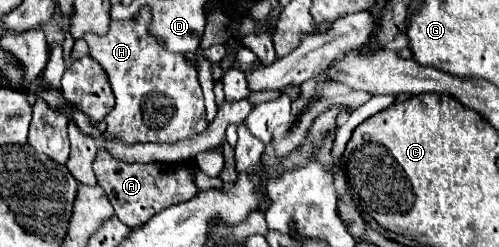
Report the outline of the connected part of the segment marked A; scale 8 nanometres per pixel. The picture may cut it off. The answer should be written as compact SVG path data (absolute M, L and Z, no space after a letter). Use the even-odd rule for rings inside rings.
M98 148L94 158L94 174L98 178L98 184L104 188L108 200L112 202L114 213L120 222L126 226L140 226L140 222L146 222L152 218L152 214L166 210L168 206L180 204L182 200L190 200L198 194L192 174L196 170L194 162L152 162L152 164L128 164L118 158L114 158L108 150Z

